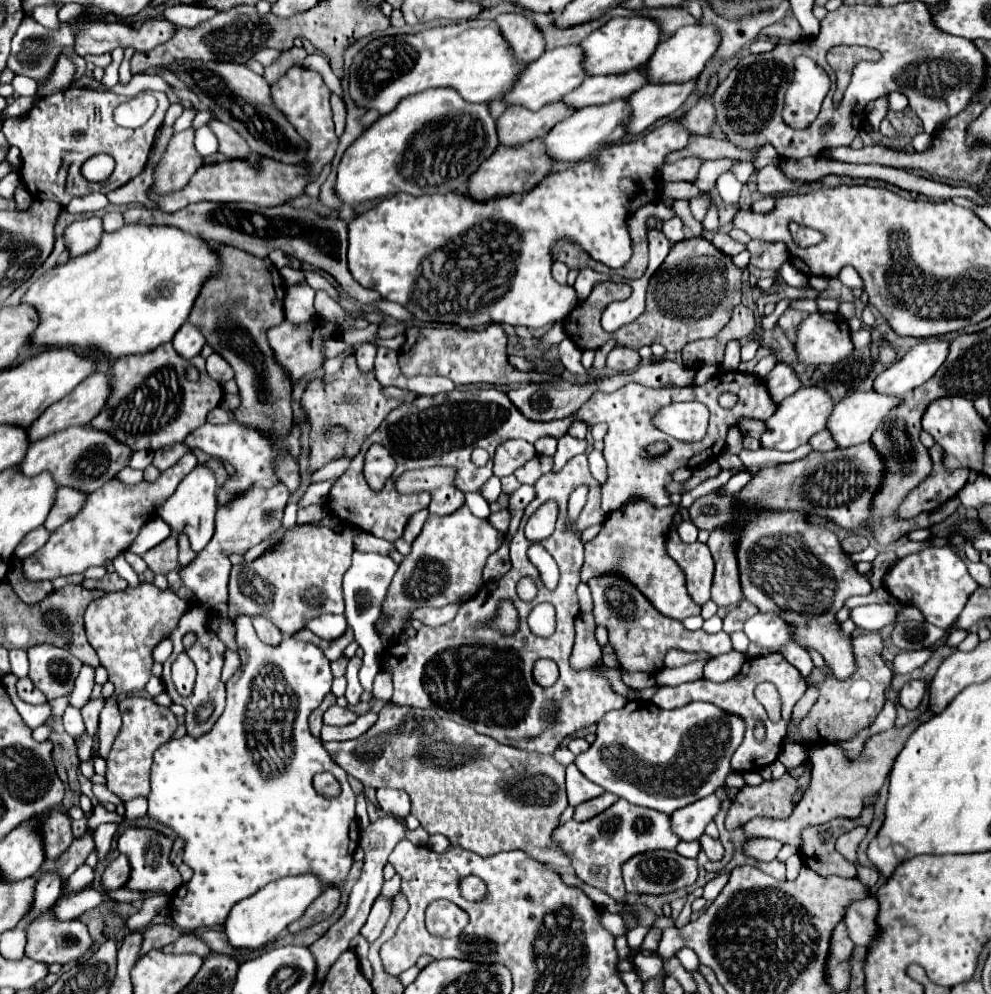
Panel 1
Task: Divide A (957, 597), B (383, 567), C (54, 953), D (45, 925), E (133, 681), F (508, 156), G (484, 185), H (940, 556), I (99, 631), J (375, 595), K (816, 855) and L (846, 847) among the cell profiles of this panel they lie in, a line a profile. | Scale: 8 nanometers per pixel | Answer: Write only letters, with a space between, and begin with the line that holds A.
A H
B J
C D
E I
F G
K
L

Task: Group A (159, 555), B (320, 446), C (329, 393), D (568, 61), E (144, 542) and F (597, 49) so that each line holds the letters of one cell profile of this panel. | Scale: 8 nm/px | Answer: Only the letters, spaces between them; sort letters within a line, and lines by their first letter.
A
B C
D
E
F

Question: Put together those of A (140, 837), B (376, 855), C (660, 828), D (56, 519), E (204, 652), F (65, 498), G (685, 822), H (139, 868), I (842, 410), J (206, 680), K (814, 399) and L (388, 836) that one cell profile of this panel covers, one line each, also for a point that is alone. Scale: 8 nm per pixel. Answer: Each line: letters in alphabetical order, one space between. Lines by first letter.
A H
B L
C
D F
E J
G
I
K

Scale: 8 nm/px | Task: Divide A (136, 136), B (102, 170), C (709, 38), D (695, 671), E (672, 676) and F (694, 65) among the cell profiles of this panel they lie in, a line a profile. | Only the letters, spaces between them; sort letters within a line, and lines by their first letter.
A
B
C F
D E

